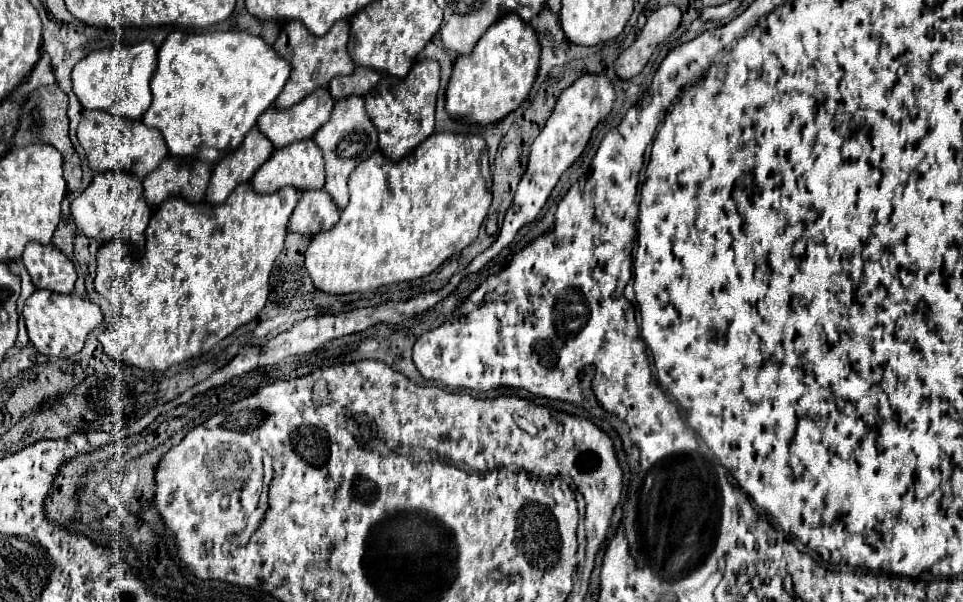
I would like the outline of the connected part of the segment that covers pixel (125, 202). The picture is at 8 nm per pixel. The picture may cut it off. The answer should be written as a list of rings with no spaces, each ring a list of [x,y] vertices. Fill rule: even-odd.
[[[125,171],[97,173],[91,185],[71,203],[71,215],[83,235],[101,243],[111,239],[123,239],[129,241],[133,247],[143,245],[143,233],[151,221],[151,209],[143,197],[141,179]]]

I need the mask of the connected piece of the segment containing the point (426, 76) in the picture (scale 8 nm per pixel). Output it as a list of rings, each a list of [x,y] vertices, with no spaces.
[[[433,59],[419,61],[411,67],[407,77],[399,79],[393,75],[383,75],[383,81],[375,85],[363,99],[369,117],[373,119],[379,133],[379,149],[391,159],[399,161],[407,153],[411,153],[419,143],[425,141],[433,133],[435,125],[435,101],[439,91],[439,63]]]

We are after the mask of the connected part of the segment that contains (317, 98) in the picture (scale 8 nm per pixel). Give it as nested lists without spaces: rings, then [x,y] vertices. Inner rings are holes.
[[[327,87],[315,89],[303,101],[291,109],[269,107],[257,121],[257,127],[267,135],[267,139],[281,149],[293,141],[311,139],[315,131],[329,121],[335,99]]]

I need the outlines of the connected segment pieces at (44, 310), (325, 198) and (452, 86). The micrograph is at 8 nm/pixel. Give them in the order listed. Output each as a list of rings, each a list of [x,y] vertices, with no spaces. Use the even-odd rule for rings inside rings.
[[[35,289],[33,295],[25,301],[23,317],[33,347],[47,357],[59,357],[59,359],[79,353],[83,349],[87,335],[103,321],[101,309],[89,299],[77,295],[59,295],[55,291],[45,291],[45,289]]]
[[[323,189],[303,191],[291,219],[289,229],[301,235],[315,235],[319,231],[331,229],[339,221],[339,207],[331,195]]]
[[[515,13],[503,15],[483,33],[483,37],[477,41],[471,55],[457,57],[453,73],[451,73],[451,81],[447,87],[447,103],[445,103],[447,113],[453,119],[465,117],[471,123],[479,123],[479,125],[489,125],[489,123],[501,121],[527,99],[527,95],[535,83],[535,77],[537,77],[539,53],[541,53],[539,39],[537,39],[537,33],[533,31],[533,27],[529,23],[523,23],[519,17],[515,17]]]

